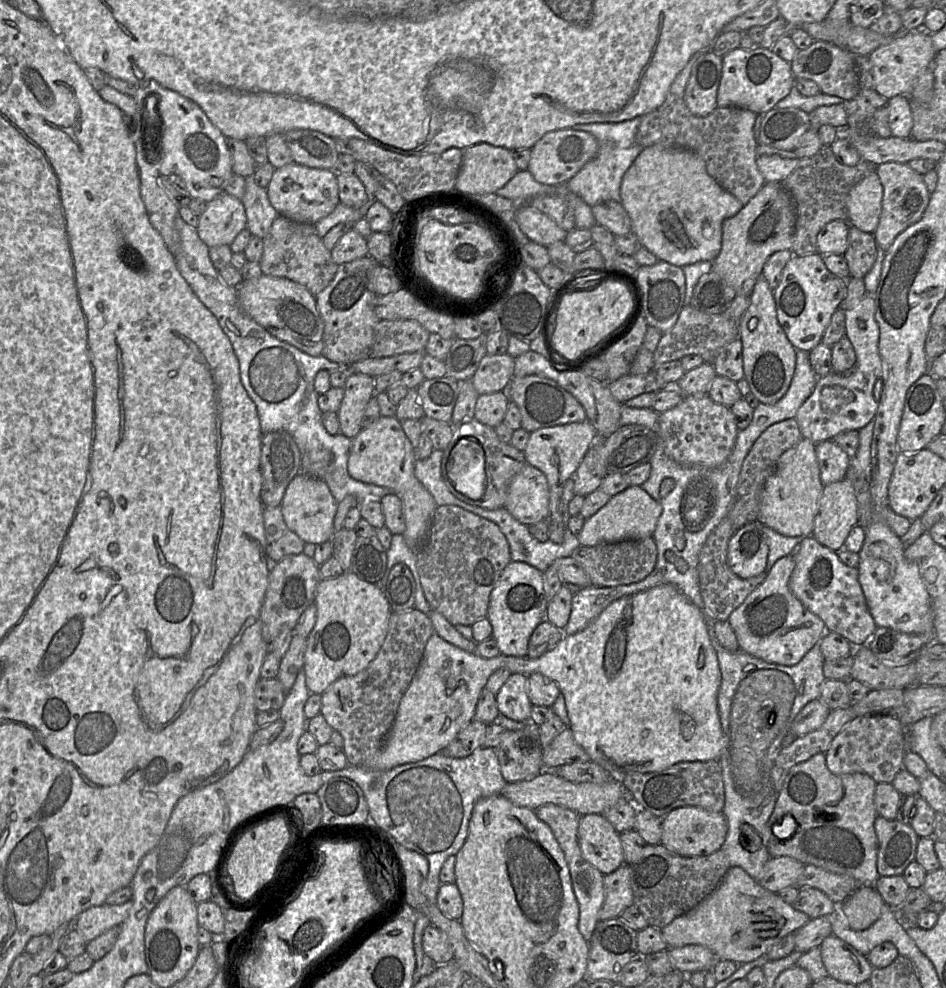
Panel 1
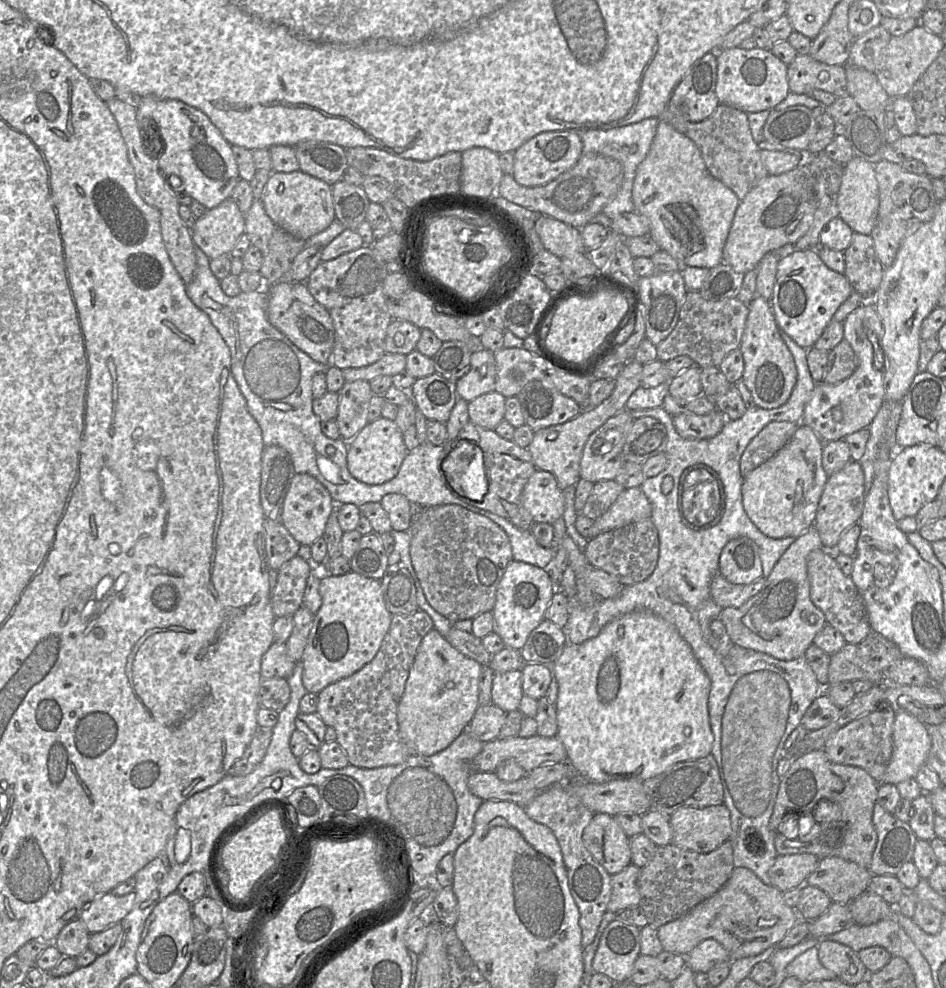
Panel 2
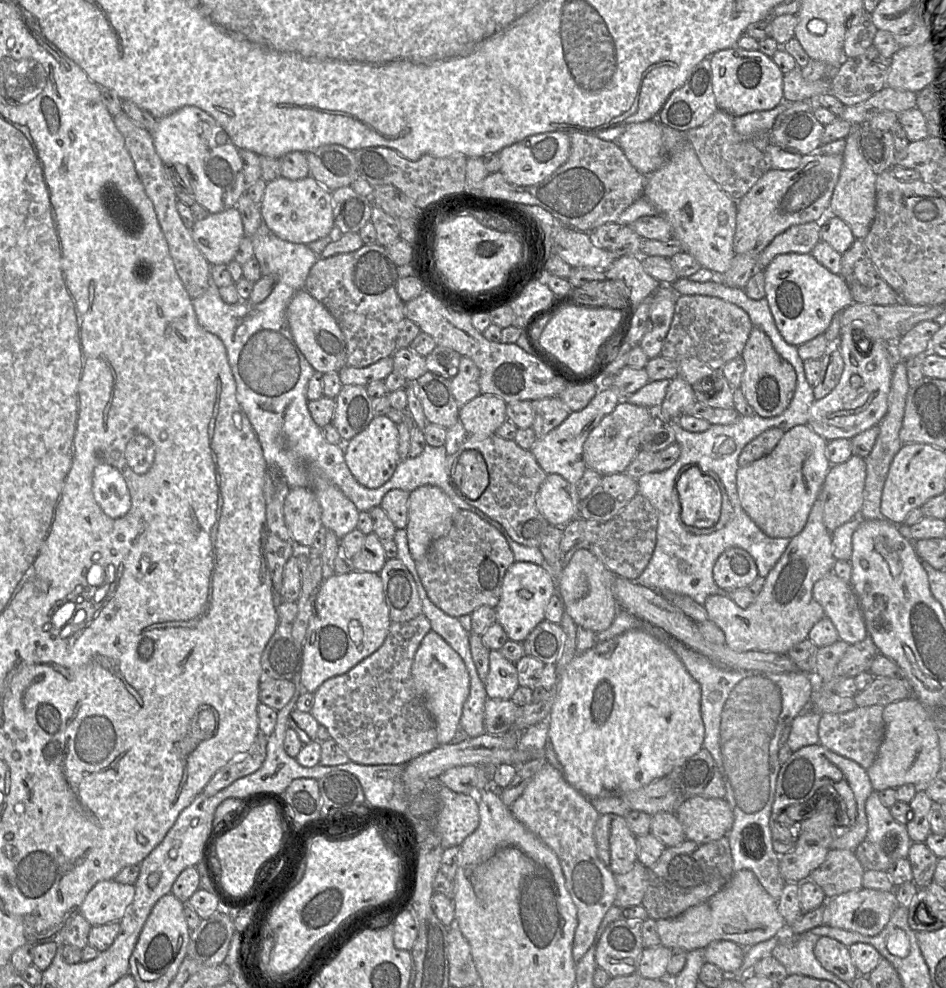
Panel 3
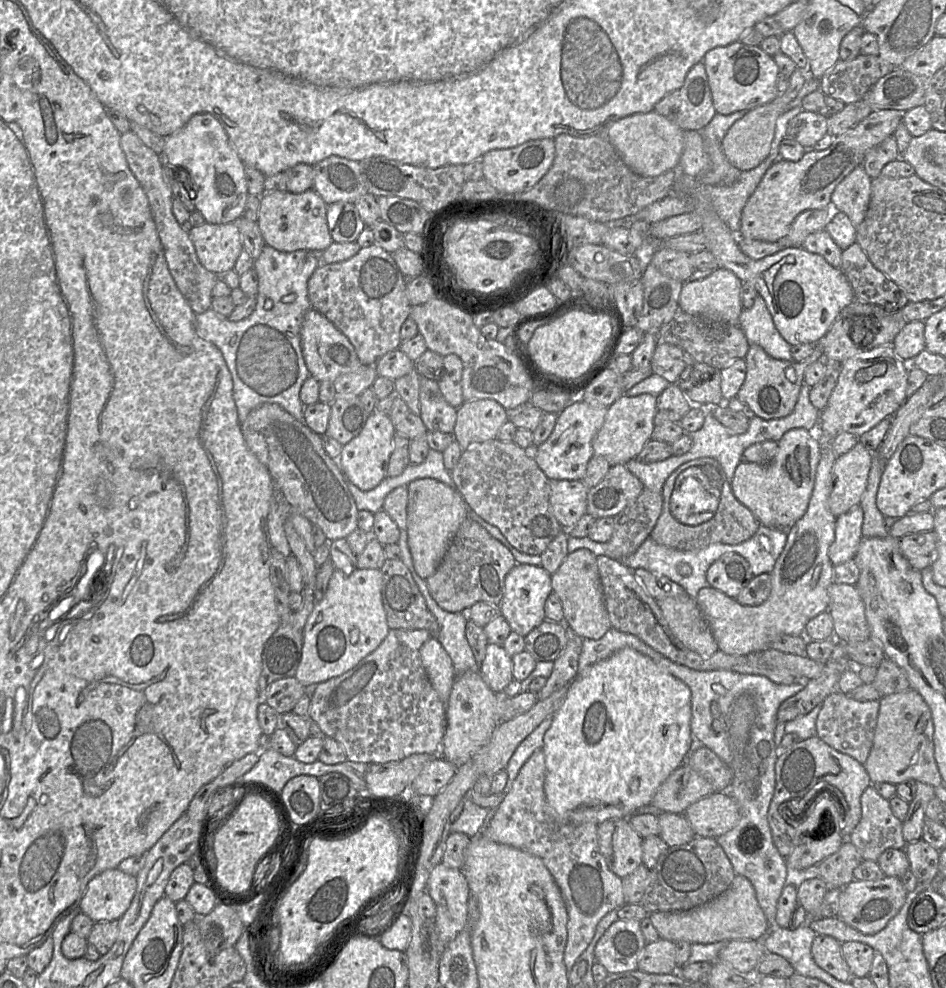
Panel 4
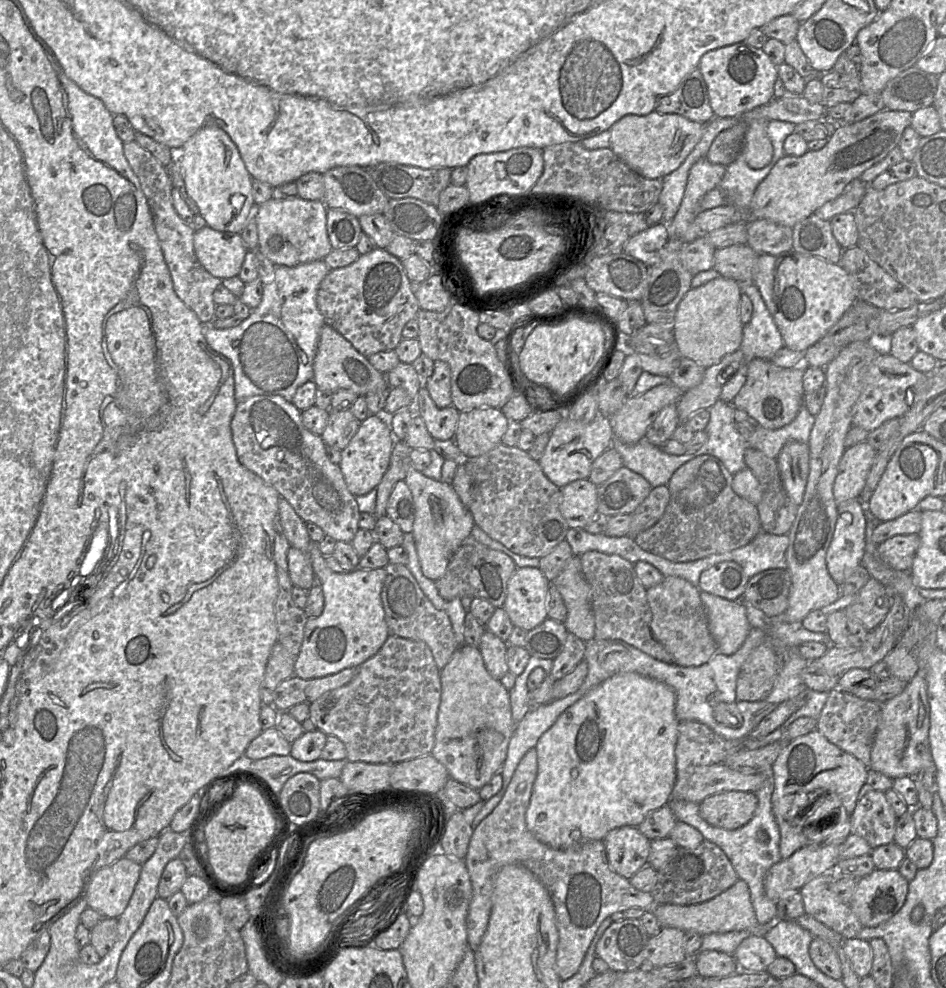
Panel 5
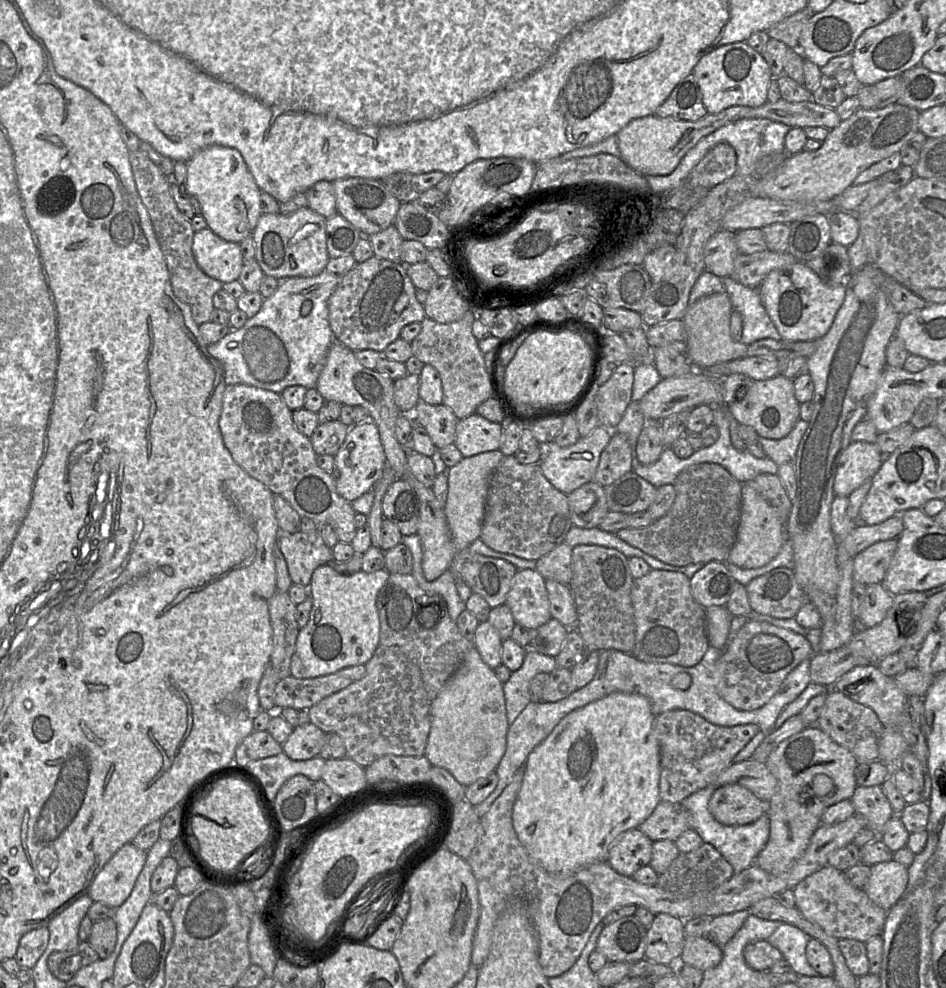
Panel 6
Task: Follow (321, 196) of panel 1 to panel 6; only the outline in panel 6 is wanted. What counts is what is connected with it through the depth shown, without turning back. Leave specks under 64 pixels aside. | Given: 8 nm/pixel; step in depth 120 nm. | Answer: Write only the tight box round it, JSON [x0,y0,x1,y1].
[252,207,329,280]

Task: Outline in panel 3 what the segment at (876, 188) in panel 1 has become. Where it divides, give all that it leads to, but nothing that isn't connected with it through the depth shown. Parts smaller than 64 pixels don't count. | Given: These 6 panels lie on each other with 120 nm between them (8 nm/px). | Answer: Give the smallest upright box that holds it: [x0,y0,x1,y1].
[829,123,876,239]

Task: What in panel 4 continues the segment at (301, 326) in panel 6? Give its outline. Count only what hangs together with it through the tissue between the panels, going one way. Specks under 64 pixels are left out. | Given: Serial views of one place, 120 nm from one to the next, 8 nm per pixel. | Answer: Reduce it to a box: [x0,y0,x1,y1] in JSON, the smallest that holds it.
[195,244,324,423]

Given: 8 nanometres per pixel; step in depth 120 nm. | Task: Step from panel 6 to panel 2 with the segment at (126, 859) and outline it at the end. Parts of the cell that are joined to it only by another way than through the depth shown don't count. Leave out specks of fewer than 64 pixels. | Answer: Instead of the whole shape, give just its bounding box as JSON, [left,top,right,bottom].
[79,891,135,934]

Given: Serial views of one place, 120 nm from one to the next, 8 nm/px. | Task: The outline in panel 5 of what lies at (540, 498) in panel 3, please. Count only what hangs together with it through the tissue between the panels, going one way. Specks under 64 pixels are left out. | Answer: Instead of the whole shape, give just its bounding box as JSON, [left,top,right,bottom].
[560,479,598,528]

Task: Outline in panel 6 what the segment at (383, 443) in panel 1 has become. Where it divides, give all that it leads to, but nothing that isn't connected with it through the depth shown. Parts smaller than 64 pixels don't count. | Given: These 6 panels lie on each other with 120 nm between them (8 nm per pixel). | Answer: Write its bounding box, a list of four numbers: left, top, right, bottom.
[334,423,387,502]

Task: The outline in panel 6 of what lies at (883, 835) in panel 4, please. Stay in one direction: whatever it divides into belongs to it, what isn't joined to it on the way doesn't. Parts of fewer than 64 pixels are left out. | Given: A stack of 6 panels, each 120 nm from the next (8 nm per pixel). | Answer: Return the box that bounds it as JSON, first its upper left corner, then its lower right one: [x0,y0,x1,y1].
[851,786,897,834]

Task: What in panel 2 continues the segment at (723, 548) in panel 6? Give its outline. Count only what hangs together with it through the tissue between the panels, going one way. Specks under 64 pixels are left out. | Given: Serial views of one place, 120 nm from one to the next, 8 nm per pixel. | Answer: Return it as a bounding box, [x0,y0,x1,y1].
[678,465,724,530]

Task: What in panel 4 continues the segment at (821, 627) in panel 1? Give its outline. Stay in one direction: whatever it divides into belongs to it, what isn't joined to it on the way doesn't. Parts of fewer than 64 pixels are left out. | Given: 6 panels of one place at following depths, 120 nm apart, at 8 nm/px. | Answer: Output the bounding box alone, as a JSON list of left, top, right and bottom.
[696,438,838,656]

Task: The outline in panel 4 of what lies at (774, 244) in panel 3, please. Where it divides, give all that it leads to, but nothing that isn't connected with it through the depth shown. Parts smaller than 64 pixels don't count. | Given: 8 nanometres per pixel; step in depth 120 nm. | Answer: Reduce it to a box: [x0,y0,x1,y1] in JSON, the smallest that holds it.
[777,206,840,247]

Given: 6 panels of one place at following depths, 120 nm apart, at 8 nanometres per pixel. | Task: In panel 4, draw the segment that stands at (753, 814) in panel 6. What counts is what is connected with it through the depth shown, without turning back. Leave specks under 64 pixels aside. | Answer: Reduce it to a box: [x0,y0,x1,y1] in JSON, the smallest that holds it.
[684,792,740,838]

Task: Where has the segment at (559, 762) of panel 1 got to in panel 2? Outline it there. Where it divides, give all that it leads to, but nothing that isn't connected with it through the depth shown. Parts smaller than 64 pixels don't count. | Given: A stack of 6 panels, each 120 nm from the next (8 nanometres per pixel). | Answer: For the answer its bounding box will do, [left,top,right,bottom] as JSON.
[471,737,567,773]

